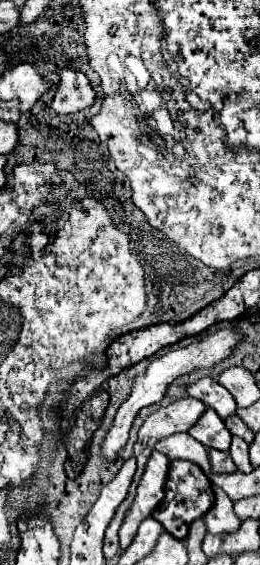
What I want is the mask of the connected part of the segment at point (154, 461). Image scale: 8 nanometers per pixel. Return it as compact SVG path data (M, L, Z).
M153 451L147 461L147 469L141 477L141 483L137 487L137 497L135 497L133 505L129 507L125 521L119 529L119 547L121 549L127 549L131 545L141 521L147 519L153 513L153 509L161 503L161 499L165 497L167 471L169 471L169 459L163 457L163 453Z

